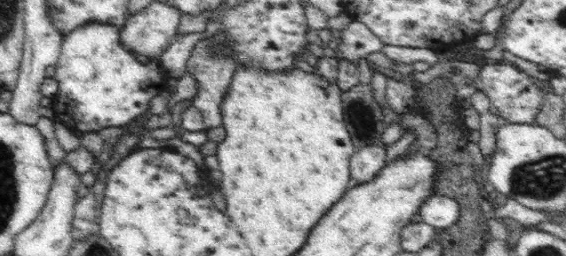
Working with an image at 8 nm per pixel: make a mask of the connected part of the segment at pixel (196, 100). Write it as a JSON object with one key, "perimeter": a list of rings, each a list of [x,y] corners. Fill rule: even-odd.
{"perimeter":[[[213,37],[197,41],[196,45],[192,48],[190,59],[186,62],[186,71],[199,84],[197,94],[192,99],[192,106],[197,107],[204,118],[203,130],[199,132],[190,131],[191,144],[197,147],[209,141],[206,134],[207,129],[221,126],[221,111],[219,106],[223,102],[222,98],[226,95],[232,81],[233,73],[237,68],[237,61],[235,59],[219,55],[219,53],[211,53],[211,44],[213,44]]]}

